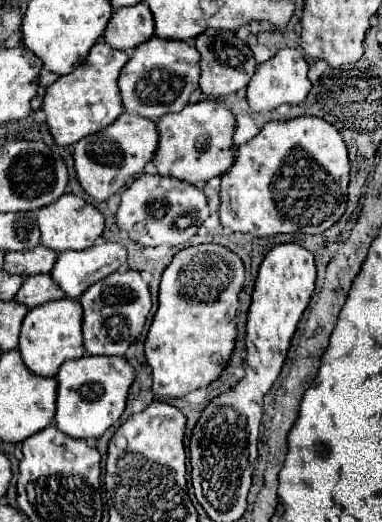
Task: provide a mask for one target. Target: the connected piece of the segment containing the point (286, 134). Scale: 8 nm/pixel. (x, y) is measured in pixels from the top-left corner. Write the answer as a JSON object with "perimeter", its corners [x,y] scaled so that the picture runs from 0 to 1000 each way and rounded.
{"perimeter":[[[825,222],[715,230],[699,234],[662,268],[620,284],[610,318],[579,333],[579,391],[568,410],[584,437],[683,456],[715,448],[840,448],[898,414],[908,387],[908,349],[908,284],[893,257],[861,234]]]}

